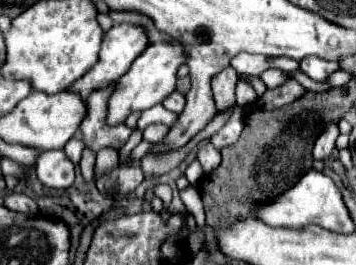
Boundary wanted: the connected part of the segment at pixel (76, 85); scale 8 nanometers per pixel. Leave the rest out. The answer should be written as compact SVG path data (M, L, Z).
M128 23L114 25L114 27L104 35L102 53L100 53L98 63L96 63L84 77L80 77L78 81L74 81L66 91L76 93L76 95L82 97L82 101L86 101L92 91L104 89L104 87L110 87L112 83L116 83L116 81L126 73L126 69L132 65L132 61L138 57L138 53L142 53L142 49L144 49L146 45L148 45L148 39L146 39L146 33L144 33L142 27L138 27L138 25L128 25Z

